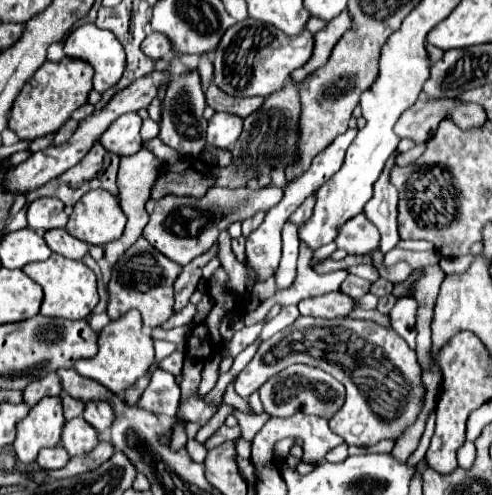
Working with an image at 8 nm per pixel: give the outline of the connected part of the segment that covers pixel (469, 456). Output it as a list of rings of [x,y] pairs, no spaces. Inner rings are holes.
[[[465,441],[465,445],[459,449],[457,453],[457,461],[461,469],[471,469],[473,465],[473,457],[475,457],[475,445],[471,441]]]

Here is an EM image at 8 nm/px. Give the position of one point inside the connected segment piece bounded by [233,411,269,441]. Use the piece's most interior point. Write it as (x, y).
(250, 424)

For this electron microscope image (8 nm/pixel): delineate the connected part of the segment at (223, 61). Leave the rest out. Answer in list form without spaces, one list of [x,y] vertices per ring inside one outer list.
[[[255,19],[235,23],[215,49],[215,85],[229,95],[269,97],[285,85],[291,71],[303,67],[311,59],[313,45],[315,41],[309,31],[299,37],[287,37],[279,33],[279,29]]]

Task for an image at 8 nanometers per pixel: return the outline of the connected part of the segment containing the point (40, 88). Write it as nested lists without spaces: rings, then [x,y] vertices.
[[[65,57],[59,63],[45,61],[17,95],[11,109],[9,129],[19,139],[27,141],[57,133],[61,125],[71,117],[71,113],[87,103],[91,89],[93,89],[93,69],[89,65],[83,65],[83,61],[75,61],[71,57]]]

